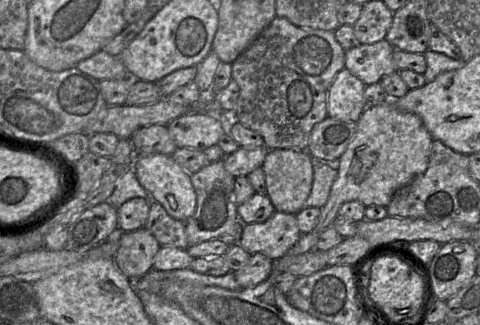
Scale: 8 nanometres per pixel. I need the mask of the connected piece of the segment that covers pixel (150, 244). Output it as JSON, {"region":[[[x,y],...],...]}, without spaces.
{"region":[[[140,228],[119,234],[119,248],[115,255],[117,268],[131,281],[136,281],[153,269],[153,262],[161,245],[147,229]]]}

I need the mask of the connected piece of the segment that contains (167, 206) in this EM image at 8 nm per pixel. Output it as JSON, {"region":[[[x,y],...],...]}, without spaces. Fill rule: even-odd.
{"region":[[[147,154],[135,156],[133,170],[150,198],[159,203],[168,215],[185,222],[196,210],[196,194],[191,184],[191,174],[179,166],[171,155]]]}

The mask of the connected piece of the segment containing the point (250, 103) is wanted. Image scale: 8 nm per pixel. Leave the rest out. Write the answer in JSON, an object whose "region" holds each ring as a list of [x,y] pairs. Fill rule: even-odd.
{"region":[[[276,16],[232,63],[232,79],[239,86],[239,96],[230,118],[260,134],[268,149],[307,151],[313,127],[328,117],[330,86],[344,68],[345,50],[336,40],[334,31],[298,27]]]}

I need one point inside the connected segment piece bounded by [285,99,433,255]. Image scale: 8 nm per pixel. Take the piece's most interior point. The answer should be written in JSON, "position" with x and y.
{"position":[391,147]}

